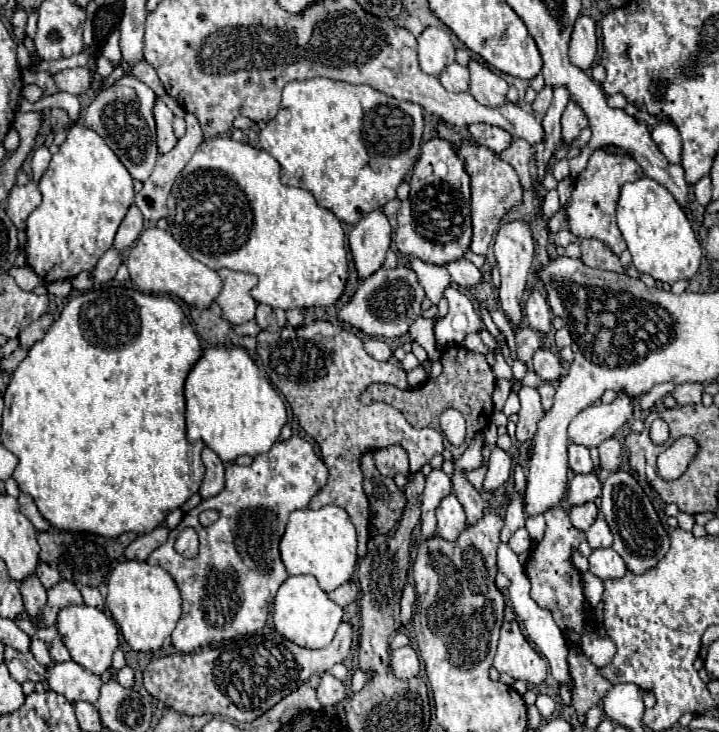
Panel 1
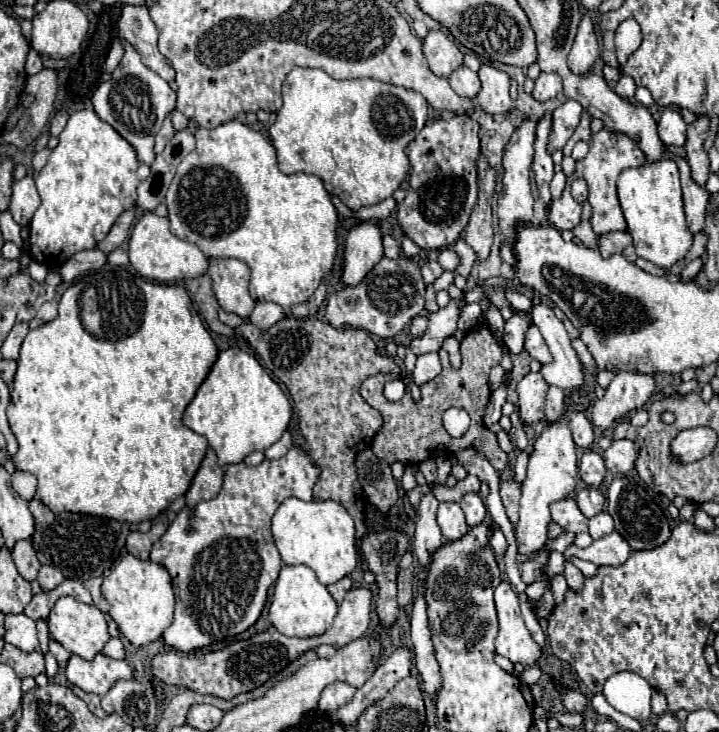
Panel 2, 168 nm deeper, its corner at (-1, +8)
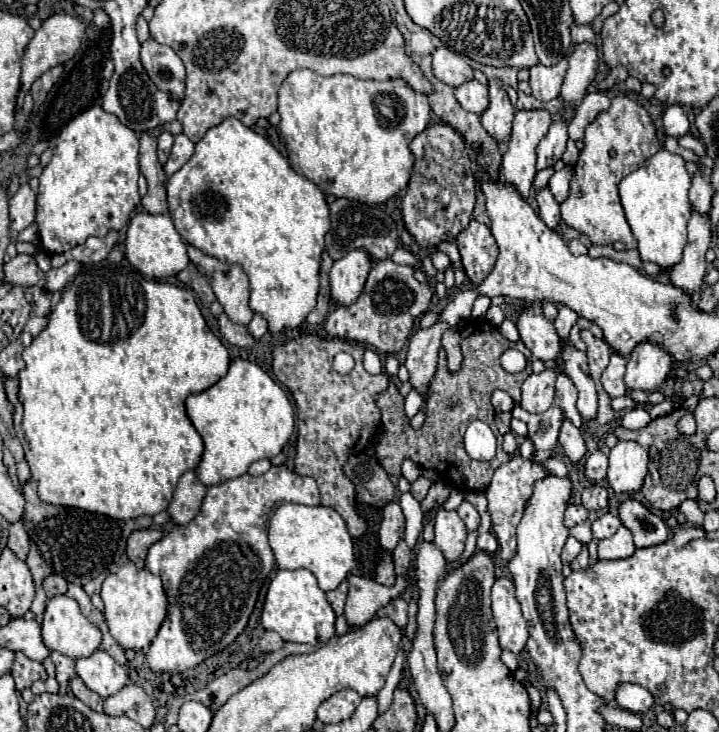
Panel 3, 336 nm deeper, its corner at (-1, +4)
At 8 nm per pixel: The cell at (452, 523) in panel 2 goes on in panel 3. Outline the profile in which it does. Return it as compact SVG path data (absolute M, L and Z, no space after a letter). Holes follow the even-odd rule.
M438 509L434 517L434 543L448 561L456 561L466 543L466 529L456 511Z

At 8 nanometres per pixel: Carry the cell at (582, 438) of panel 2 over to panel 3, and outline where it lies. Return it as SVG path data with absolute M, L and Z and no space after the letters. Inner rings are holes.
M560 373L556 379L556 405L560 405L566 413L566 419L572 421L576 427L582 427L582 417L576 409L576 397L578 391L574 387L574 383L570 383L570 377L566 373Z

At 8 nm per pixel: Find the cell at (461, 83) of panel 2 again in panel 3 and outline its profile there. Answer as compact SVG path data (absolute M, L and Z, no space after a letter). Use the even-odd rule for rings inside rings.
M472 79L472 81L468 81L468 83L460 85L460 87L456 87L454 95L456 95L458 103L466 111L476 113L476 115L480 115L488 107L488 103L490 103L488 101L488 87L482 85L480 81L476 81L476 79Z

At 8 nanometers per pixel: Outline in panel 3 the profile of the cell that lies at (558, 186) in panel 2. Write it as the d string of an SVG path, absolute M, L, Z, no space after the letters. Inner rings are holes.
M564 165L562 169L554 171L554 175L548 181L548 189L552 191L552 195L556 197L558 203L566 201L568 195L570 195L570 179L572 179L572 173L574 173L574 169L570 165Z

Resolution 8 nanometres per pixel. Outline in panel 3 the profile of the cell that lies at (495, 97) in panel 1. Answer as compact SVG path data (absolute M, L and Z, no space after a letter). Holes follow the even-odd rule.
M490 79L490 105L480 115L482 127L498 141L508 143L510 131L512 131L512 119L514 119L514 107L510 105L510 99L506 91L502 89L502 83L498 79Z

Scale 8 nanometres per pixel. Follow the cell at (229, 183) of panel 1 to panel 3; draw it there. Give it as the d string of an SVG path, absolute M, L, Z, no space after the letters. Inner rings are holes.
M226 117L206 131L188 163L168 179L166 189L170 217L182 239L202 253L228 265L240 265L246 271L252 293L250 309L266 319L268 331L278 335L300 327L316 307L319 293L320 255L324 251L324 235L330 229L324 193L310 179L298 175L266 137L254 133L236 117Z

